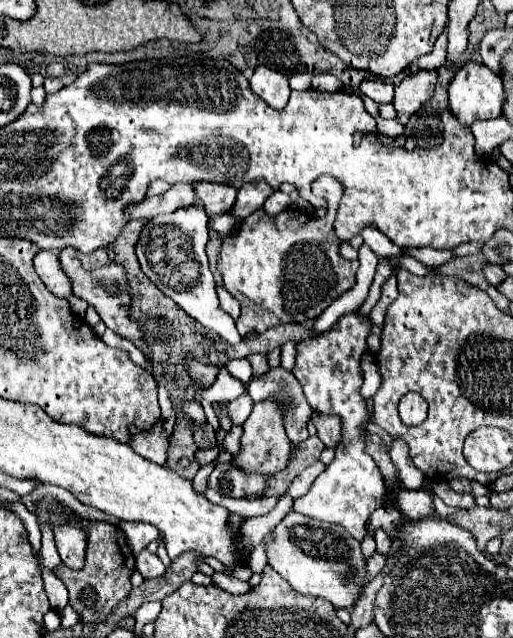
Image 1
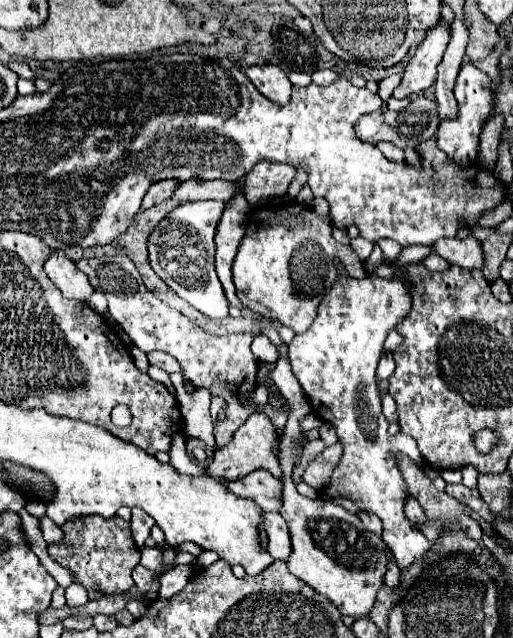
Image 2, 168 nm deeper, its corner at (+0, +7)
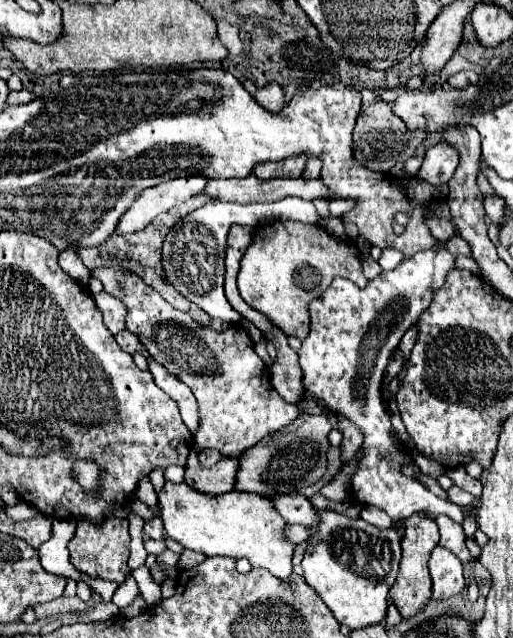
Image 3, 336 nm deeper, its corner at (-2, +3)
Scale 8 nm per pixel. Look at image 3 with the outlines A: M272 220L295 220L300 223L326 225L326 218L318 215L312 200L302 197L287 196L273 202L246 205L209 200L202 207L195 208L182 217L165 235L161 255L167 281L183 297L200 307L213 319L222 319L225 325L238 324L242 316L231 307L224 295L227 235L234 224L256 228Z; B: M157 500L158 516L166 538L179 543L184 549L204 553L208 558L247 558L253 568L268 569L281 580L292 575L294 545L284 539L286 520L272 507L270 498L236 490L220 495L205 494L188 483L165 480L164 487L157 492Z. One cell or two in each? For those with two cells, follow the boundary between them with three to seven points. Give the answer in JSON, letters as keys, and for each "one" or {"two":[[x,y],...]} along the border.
{"A":"one","B":"one"}

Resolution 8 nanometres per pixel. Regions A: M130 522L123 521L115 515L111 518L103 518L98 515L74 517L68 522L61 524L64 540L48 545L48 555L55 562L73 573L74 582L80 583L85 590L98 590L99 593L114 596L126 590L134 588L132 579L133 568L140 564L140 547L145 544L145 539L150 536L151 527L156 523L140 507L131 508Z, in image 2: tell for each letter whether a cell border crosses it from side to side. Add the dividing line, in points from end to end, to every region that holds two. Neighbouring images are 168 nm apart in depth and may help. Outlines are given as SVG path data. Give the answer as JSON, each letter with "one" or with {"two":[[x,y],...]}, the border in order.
{"A":{"two":[[130,522],[129,528],[132,539],[139,548]]}}

